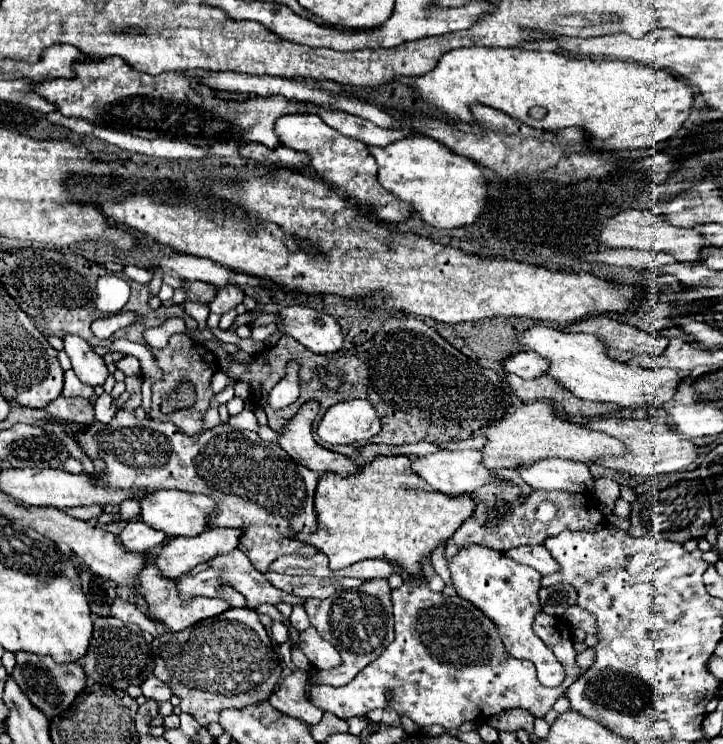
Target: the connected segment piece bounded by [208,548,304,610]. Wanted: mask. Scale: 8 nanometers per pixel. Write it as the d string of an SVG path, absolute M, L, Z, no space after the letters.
M238 548L230 552L230 556L218 556L218 560L210 560L208 564L222 568L222 576L226 576L226 582L246 596L250 610L256 610L260 604L280 604L280 602L286 602L290 606L304 604L302 598L274 588L266 580L266 576L258 572L250 564L246 554L242 554Z

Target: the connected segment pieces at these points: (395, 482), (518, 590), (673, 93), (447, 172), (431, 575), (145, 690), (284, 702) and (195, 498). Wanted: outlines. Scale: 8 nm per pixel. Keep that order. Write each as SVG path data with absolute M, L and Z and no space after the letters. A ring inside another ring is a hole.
M390 456L366 464L362 472L358 472L358 476L344 478L338 474L326 474L316 488L318 530L312 534L298 534L296 538L324 552L330 560L330 568L334 570L346 568L348 564L366 558L384 558L400 566L410 576L424 580L422 562L432 556L434 548L446 544L454 536L454 532L464 524L464 520L468 520L474 514L476 500L472 500L472 494L452 498L442 492L436 492L410 468L414 460L416 456Z
M468 546L460 550L450 560L450 572L458 596L472 602L496 624L506 652L518 660L530 660L536 666L538 680L542 684L546 686L562 684L564 680L562 664L552 656L552 650L532 630L534 616L536 612L540 612L538 590L542 576L534 568L518 564L510 560L506 554L484 546Z
M456 48L456 50L450 50L446 52L438 66L424 74L424 76L418 76L414 78L414 90L420 94L420 98L426 102L426 104L434 104L430 108L434 108L438 114L450 118L450 120L460 120L460 122L466 122L470 124L472 122L472 114L470 114L470 104L474 102L482 102L486 106L492 106L500 112L506 112L508 116L524 122L526 126L532 126L532 128L540 128L540 130L546 130L546 132L558 132L558 130L564 130L568 126L580 126L588 132L588 138L590 138L590 144L598 150L636 150L636 148L650 148L658 142L664 142L668 138L672 138L680 126L688 120L690 116L690 110L694 106L694 92L690 90L690 86L686 86L678 76L666 72L666 70L658 70L658 68L652 68L652 66L646 66L646 64L636 64L636 62L624 62L624 60L590 60L590 58L568 58L564 54L558 54L558 52L536 52L536 50L522 50L522 48ZM534 106L542 106L546 108L546 116L536 120L530 116L530 108Z
M420 134L398 140L386 148L370 148L378 162L378 182L404 202L410 202L424 222L436 228L462 228L476 224L488 204L488 182L480 166L450 152L436 140Z
M424 564L424 572L426 572L426 578L428 578L428 586L434 590L434 592L442 592L444 590L444 580L434 572L432 564Z
M150 676L146 680L146 684L142 684L142 694L150 700L156 700L156 702L168 702L172 698L170 688L164 682L160 682L156 676Z
M294 670L270 694L268 702L274 708L278 708L280 712L296 716L296 718L304 720L306 724L314 726L314 724L320 722L320 718L322 718L324 712L308 702L308 698L306 698L306 680L308 680L308 672L306 670Z
M156 490L154 496L146 496L146 500L140 500L140 518L156 528L162 530L166 536L198 536L204 530L208 530L210 518L218 514L216 504L212 498L204 494L190 494L190 492L180 492L180 490Z

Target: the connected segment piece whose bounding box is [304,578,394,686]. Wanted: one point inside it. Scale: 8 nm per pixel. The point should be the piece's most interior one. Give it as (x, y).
(359, 627)

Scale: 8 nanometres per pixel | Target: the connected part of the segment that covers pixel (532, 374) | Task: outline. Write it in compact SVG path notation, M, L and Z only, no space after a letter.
M526 350L526 352L518 352L506 358L504 370L518 374L524 380L534 380L534 378L544 376L550 370L550 360L544 360L540 354Z

